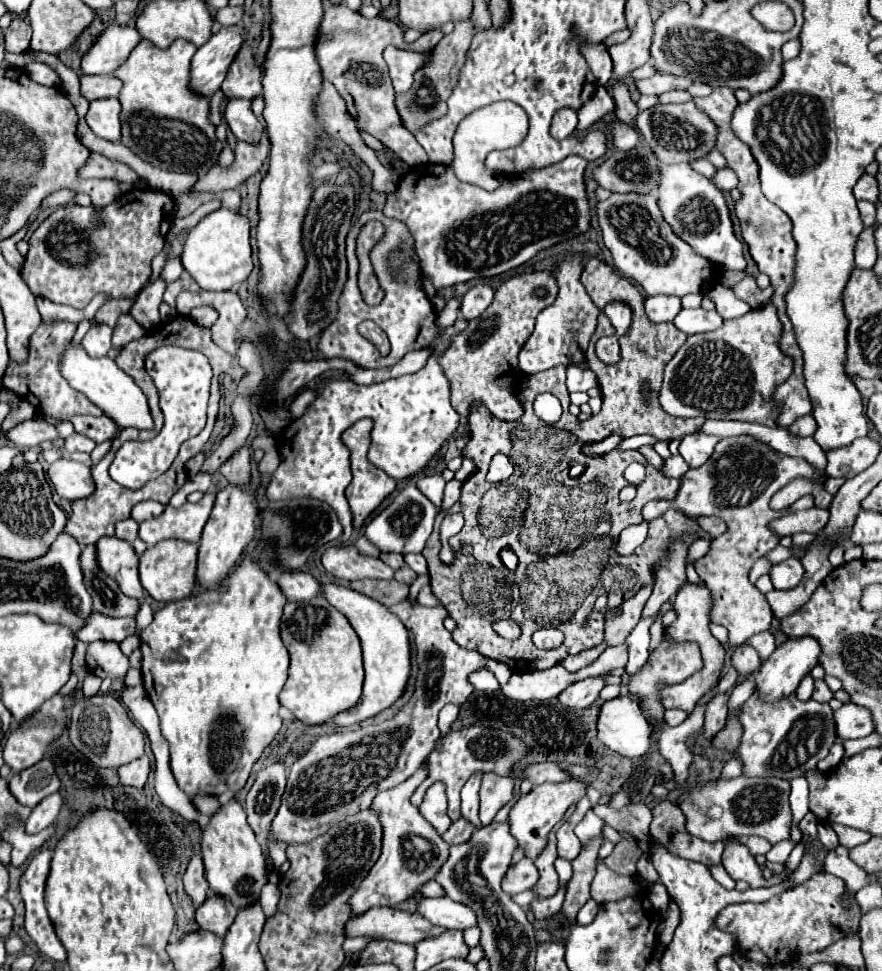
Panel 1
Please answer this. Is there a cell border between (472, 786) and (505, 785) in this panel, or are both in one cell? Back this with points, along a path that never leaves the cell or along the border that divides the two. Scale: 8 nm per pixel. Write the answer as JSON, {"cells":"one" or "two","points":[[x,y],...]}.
{"cells":"two","points":[[482,826],[481,820],[478,816],[478,812],[480,809],[480,788],[482,785],[484,774]]}

